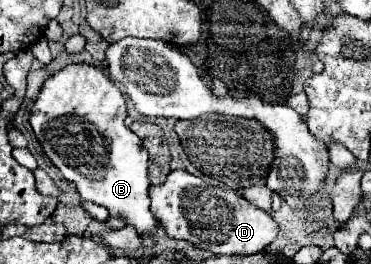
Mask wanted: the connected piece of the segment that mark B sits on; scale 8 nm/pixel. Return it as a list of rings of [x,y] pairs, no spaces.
[[[78,63],[66,65],[52,77],[48,77],[32,105],[30,111],[30,125],[48,155],[48,159],[62,171],[62,175],[72,181],[82,199],[104,205],[110,215],[118,215],[126,219],[138,233],[148,233],[158,227],[154,215],[150,211],[150,197],[148,197],[148,151],[144,149],[138,135],[134,135],[126,125],[124,119],[128,117],[128,105],[122,91],[94,65]]]

